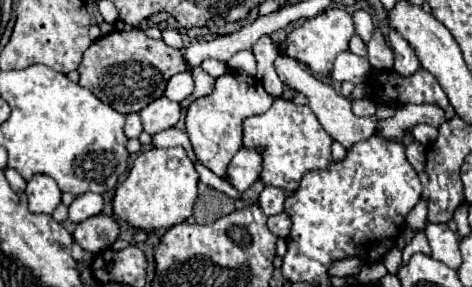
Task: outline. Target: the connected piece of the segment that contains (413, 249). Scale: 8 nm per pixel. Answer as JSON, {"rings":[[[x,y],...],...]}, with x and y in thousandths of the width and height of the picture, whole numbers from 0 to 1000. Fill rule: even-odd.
{"rings":[[[886,808],[877,829],[873,829],[873,843],[856,864],[856,878],[852,878],[852,913],[860,920],[864,906],[869,906],[869,892],[873,885],[881,885],[881,878],[894,878],[894,885],[911,885],[911,857],[907,857],[907,836],[903,836],[903,815],[898,808]]]}

